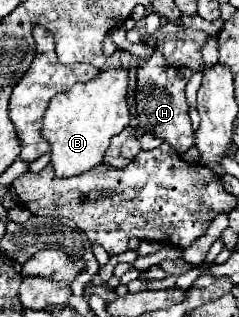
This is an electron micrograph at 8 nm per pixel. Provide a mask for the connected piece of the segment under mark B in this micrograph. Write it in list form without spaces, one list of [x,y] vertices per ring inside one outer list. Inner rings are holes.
[[[111,65],[87,83],[77,83],[69,91],[51,99],[43,117],[43,139],[51,145],[51,167],[57,177],[73,177],[103,161],[103,155],[111,143],[111,137],[121,133],[129,125],[127,93],[127,69],[123,65]]]

